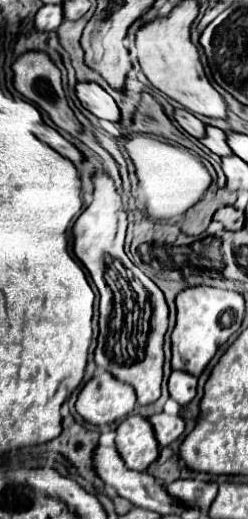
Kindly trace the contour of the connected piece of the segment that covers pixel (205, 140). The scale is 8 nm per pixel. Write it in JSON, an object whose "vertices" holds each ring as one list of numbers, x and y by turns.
{"vertices":[[208,125,206,127,206,135,200,139,200,143,204,145,204,147,208,147,212,153,216,153,216,155,230,155,232,151,228,151,228,145,224,143,224,133,222,133,222,129,216,129,216,127,212,127,212,125]]}

